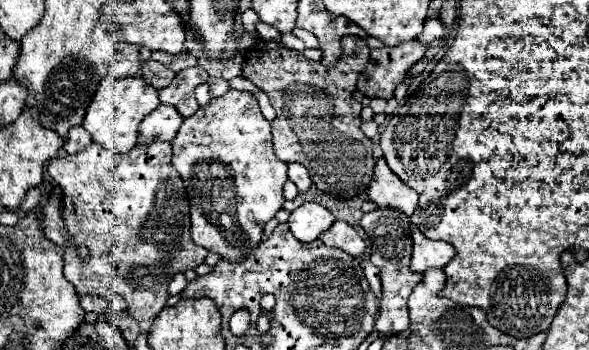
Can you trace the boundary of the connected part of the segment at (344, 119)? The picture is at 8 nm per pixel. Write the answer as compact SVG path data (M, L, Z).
M344 35L340 43L340 69L332 71L318 61L308 61L298 55L300 51L292 51L282 43L256 41L246 51L240 75L262 89L276 109L272 135L278 159L284 163L298 161L306 165L320 191L348 199L368 187L374 171L372 141L360 129L363 105L352 97L356 79L368 63L370 49L366 41L352 35Z

